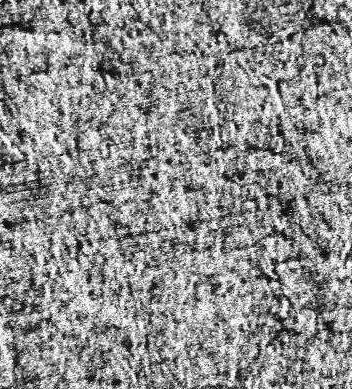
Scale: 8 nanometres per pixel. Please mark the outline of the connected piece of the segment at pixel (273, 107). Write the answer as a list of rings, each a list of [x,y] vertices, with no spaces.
[[[234,50],[226,56],[220,68],[220,88],[224,106],[228,108],[236,130],[248,146],[268,146],[280,132],[278,114],[278,78],[274,64],[268,56],[254,50]]]

